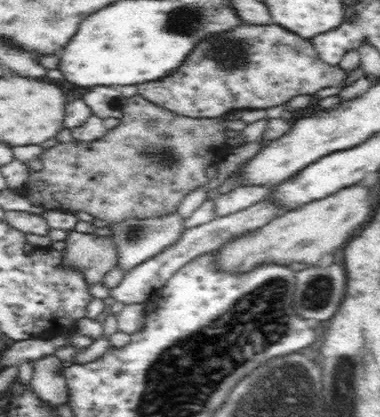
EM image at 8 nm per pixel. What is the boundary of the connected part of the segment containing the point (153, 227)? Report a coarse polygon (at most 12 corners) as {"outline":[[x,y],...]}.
{"outline":[[178,210],[110,222],[115,267],[125,272],[187,230]]}

